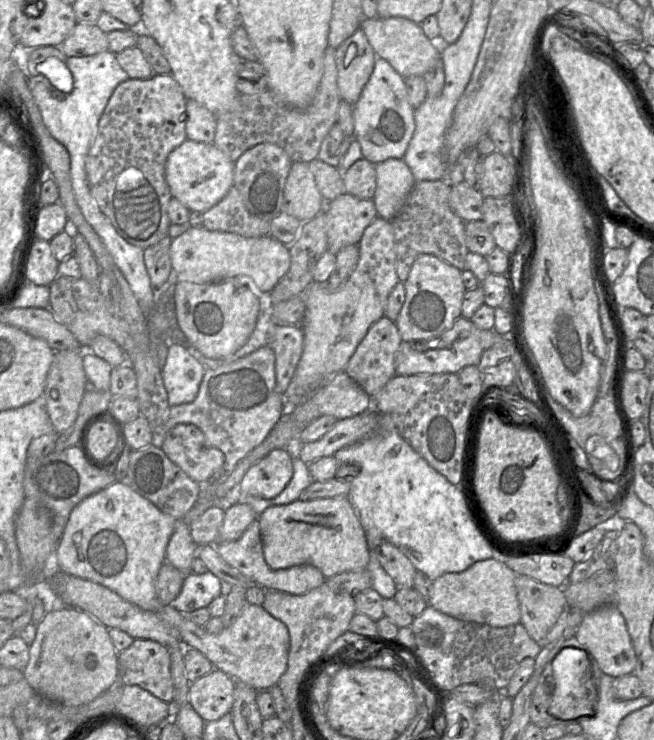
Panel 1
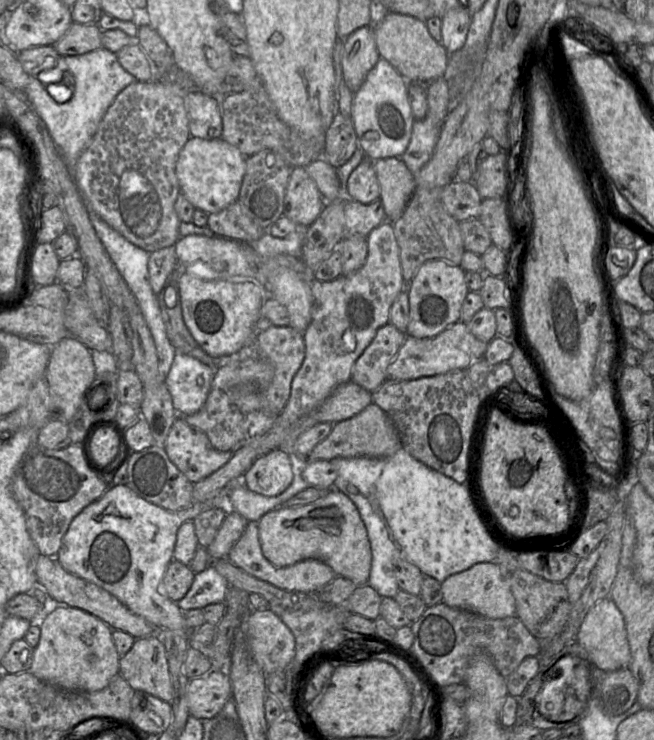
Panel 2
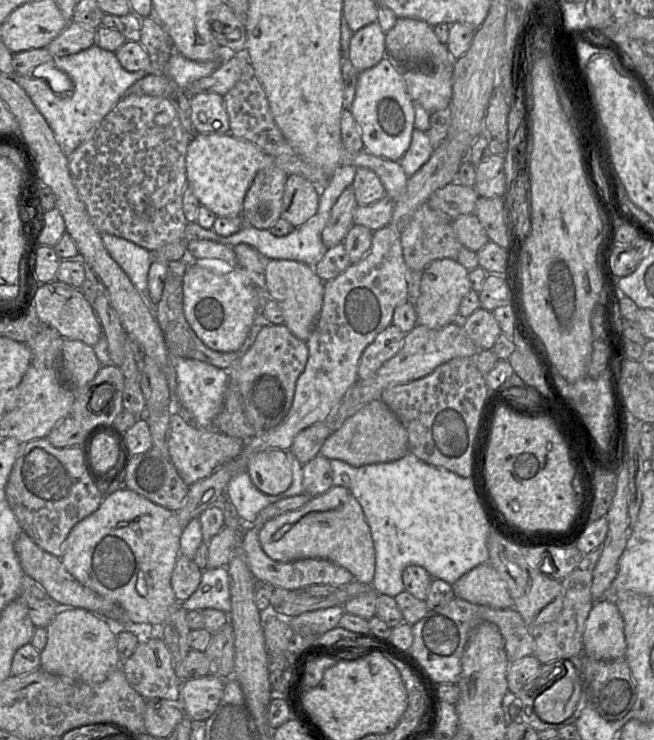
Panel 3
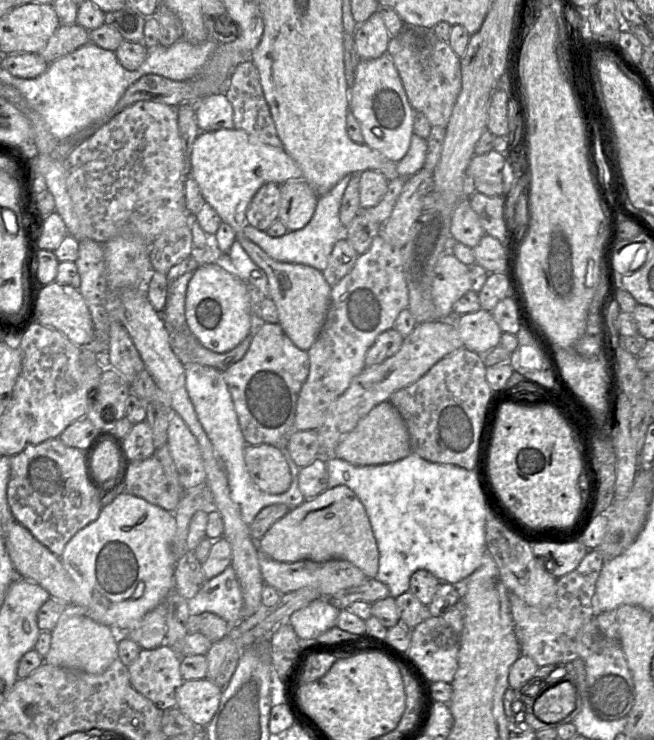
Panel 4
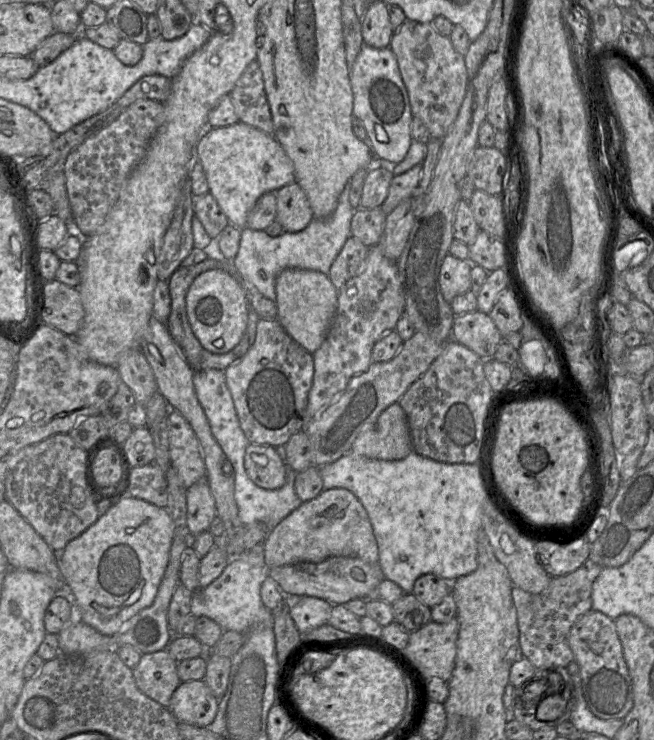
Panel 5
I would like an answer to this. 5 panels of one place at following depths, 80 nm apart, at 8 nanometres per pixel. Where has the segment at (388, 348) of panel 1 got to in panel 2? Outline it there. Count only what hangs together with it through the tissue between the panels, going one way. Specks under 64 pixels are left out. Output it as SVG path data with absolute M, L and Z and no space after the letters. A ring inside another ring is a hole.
M390 323L380 327L372 342L355 361L351 380L369 392L378 389L387 380L387 368L406 336Z

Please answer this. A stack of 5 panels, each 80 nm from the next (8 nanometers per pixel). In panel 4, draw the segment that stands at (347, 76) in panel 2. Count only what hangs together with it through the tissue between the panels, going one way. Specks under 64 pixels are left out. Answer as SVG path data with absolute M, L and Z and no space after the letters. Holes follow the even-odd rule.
M380 11L375 12L354 33L356 51L361 60L377 59L388 49L391 38Z

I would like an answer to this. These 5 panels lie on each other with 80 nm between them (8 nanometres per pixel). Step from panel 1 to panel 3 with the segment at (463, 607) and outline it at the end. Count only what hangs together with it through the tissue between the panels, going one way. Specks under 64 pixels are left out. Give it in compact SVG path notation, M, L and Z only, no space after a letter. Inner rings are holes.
M482 563L452 584L456 598L493 608L513 608L505 581L489 563Z

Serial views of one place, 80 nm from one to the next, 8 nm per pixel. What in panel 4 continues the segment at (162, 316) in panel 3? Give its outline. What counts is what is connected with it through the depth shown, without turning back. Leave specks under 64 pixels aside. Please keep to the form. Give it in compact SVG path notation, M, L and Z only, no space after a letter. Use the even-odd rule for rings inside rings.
M187 272L179 278L177 275L174 282L170 282L170 275L166 275L169 280L169 288L166 306L161 315L168 332L170 346L174 354L184 365L188 363L195 363L198 365L210 366L225 372L245 356L255 334L250 333L237 347L226 353L217 353L205 348L190 330L185 316L187 288L193 274L194 272Z

